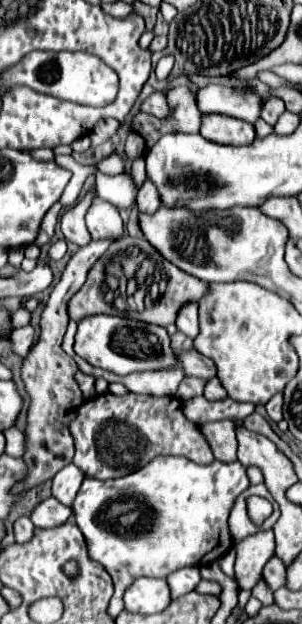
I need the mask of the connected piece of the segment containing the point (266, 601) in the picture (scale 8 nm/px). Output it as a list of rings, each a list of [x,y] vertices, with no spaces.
[[[263,577],[253,587],[253,597],[257,597],[263,605],[271,605],[273,603],[273,591],[269,589],[269,585],[267,585],[267,581]]]

